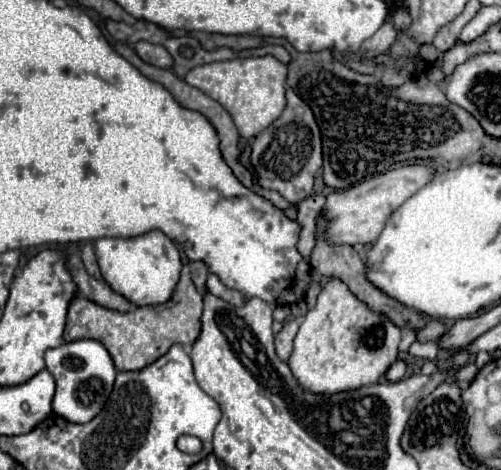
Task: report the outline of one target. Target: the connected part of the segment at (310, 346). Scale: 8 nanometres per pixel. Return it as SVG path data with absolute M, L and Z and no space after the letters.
M329 280L315 308L301 320L289 368L303 390L313 394L337 394L377 384L397 360L401 330L383 314L369 310L341 280Z

